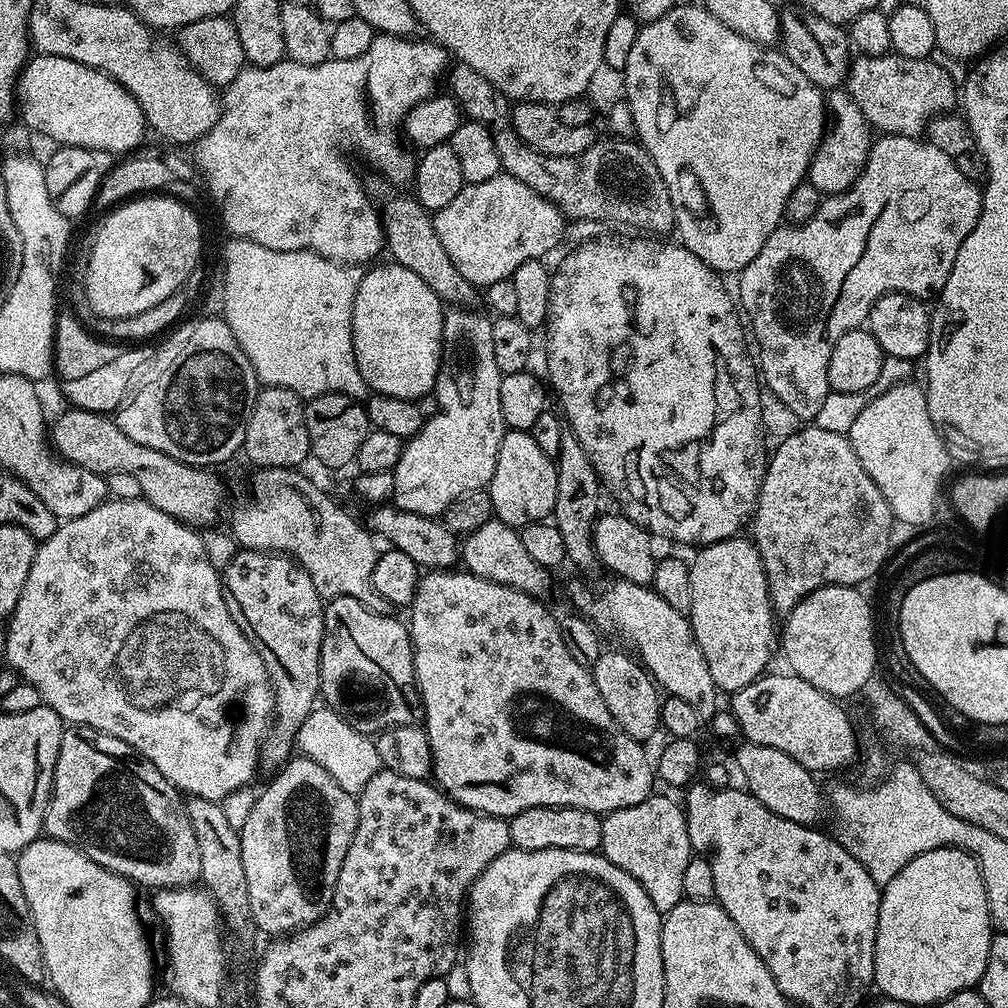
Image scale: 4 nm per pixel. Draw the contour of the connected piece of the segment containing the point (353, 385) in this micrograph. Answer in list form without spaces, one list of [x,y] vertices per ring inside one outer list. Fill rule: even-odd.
[[[235,238],[227,242],[229,244],[224,248],[222,291],[225,294],[225,306],[222,318],[230,326],[246,358],[250,358],[257,381],[269,388],[294,390],[294,394],[301,398],[337,392],[363,401],[370,389],[356,365],[352,341],[352,311],[360,285],[361,269],[337,264],[313,252],[266,250],[264,246],[249,240]]]

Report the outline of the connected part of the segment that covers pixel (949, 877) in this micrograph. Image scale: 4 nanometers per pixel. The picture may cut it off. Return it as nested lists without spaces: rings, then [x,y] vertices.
[[[927,848],[918,858],[906,862],[890,882],[883,885],[880,894],[880,909],[878,910],[878,930],[876,931],[876,941],[874,942],[874,984],[881,988],[883,995],[890,999],[896,999],[909,1006],[915,1004],[928,1004],[934,1006],[946,998],[950,998],[959,992],[966,992],[975,989],[980,983],[982,974],[986,970],[986,962],[990,958],[990,946],[994,935],[994,925],[992,915],[988,909],[988,895],[984,885],[984,875],[980,872],[980,864],[968,852],[963,852],[961,848]]]

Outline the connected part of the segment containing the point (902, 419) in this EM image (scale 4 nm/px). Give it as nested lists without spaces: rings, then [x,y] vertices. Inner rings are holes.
[[[904,384],[892,389],[885,396],[880,396],[861,409],[856,416],[854,426],[846,434],[854,446],[854,454],[858,454],[858,462],[862,462],[862,470],[870,474],[874,486],[882,490],[886,502],[890,506],[893,517],[904,524],[931,525],[931,515],[934,513],[934,504],[942,496],[940,487],[949,479],[948,446],[944,437],[934,426],[928,409],[928,397],[923,387],[914,388]]]

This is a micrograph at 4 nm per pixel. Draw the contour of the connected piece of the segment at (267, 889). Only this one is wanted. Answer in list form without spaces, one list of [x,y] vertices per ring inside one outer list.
[[[293,755],[269,780],[272,781],[265,786],[264,793],[253,799],[246,822],[238,831],[242,870],[246,870],[246,890],[250,890],[252,921],[261,933],[269,932],[269,937],[279,938],[299,932],[328,913],[346,850],[354,838],[358,810],[357,797],[342,790],[342,786],[338,786],[338,782],[309,756]]]

